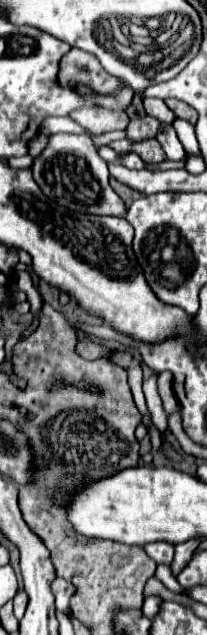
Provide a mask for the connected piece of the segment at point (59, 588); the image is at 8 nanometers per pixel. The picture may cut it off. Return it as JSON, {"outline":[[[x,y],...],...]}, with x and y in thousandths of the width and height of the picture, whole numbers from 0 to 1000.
{"outline":[[[266,910],[266,920],[246,920],[246,932],[266,935],[266,954],[285,957],[285,964],[353,973],[343,957],[333,957],[333,945],[353,939],[353,920],[333,920],[304,910]]]}

